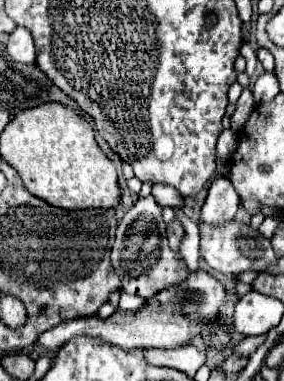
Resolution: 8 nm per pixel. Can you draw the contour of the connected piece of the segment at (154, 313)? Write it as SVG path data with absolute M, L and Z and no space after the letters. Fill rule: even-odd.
M189 271L187 279L177 283L177 287L165 287L157 295L145 301L141 311L115 311L109 319L99 319L97 315L85 319L69 319L37 337L37 347L45 347L51 353L57 353L69 339L77 335L95 337L105 343L117 345L121 349L151 349L151 347L183 347L211 325L211 319L217 319L225 305L225 287L207 271ZM207 319L207 321L201 321Z

